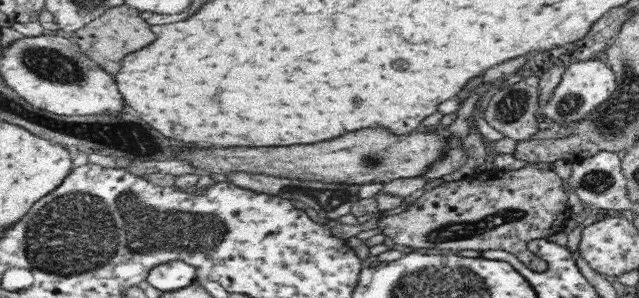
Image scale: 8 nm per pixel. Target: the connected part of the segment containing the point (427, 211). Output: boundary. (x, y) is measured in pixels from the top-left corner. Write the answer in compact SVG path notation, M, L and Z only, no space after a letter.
M525 164L525 167L519 168L518 170L504 171L504 174L500 178L493 178L485 181L483 181L483 179L475 179L475 181L473 180L473 184L465 180L465 178L452 182L444 182L440 186L424 192L421 197L417 198L416 201L411 203L403 212L391 216L382 214L379 218L377 226L381 229L381 232L385 236L390 237L399 245L405 245L411 248L424 247L425 249L452 249L454 251L461 249L473 249L480 252L492 249L503 249L517 256L517 258L521 261L521 264L523 264L524 267L527 267L530 271L542 273L545 269L547 269L547 264L541 260L541 258L538 258L537 255L533 255L528 252L527 243L533 241L534 239L546 238L549 235L553 235L553 233L561 231L561 217L567 217L567 215L565 215L565 211L567 211L567 215L569 215L569 209L567 209L567 195L563 193L561 178L559 178L549 168L540 168L535 164Z

